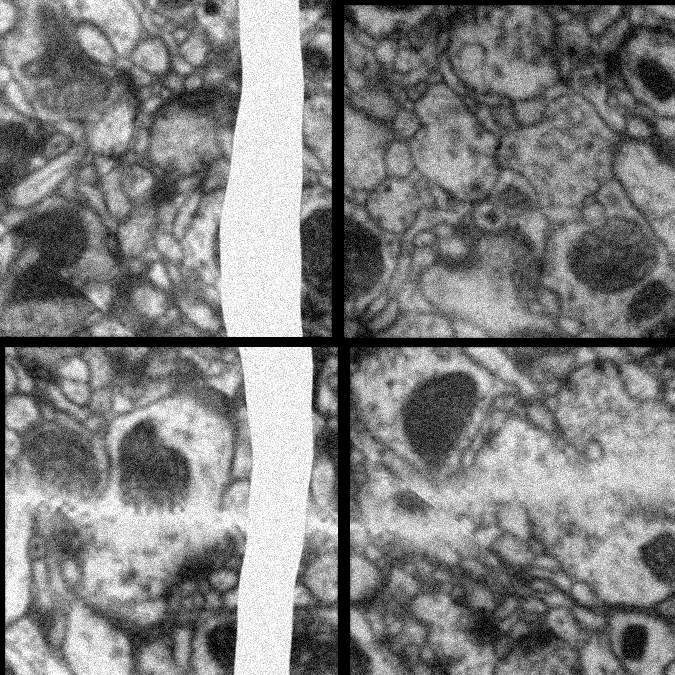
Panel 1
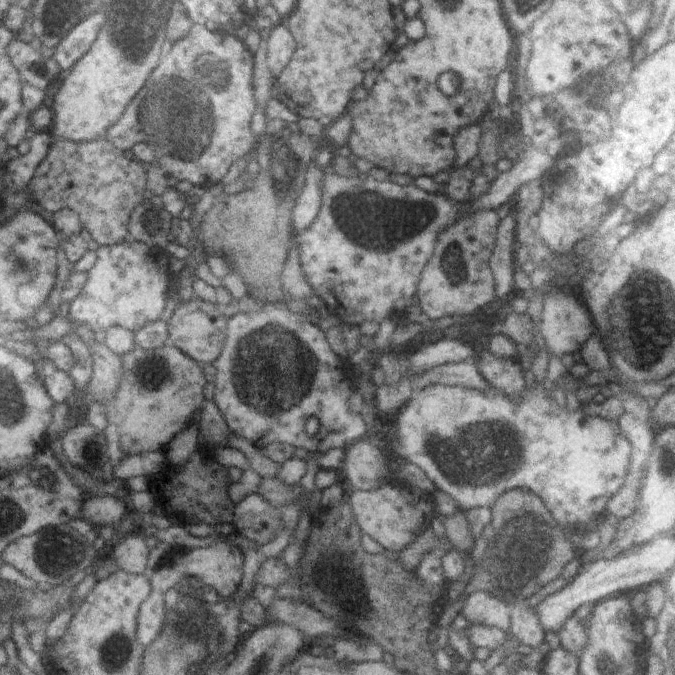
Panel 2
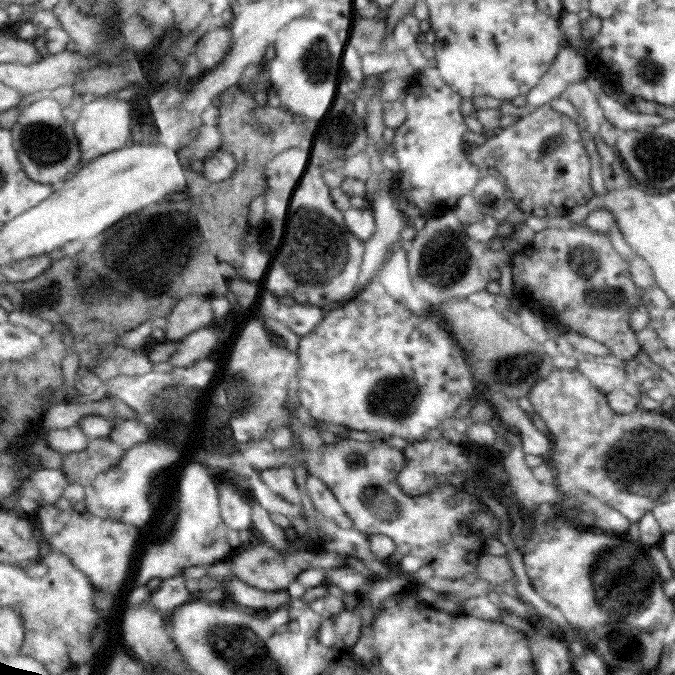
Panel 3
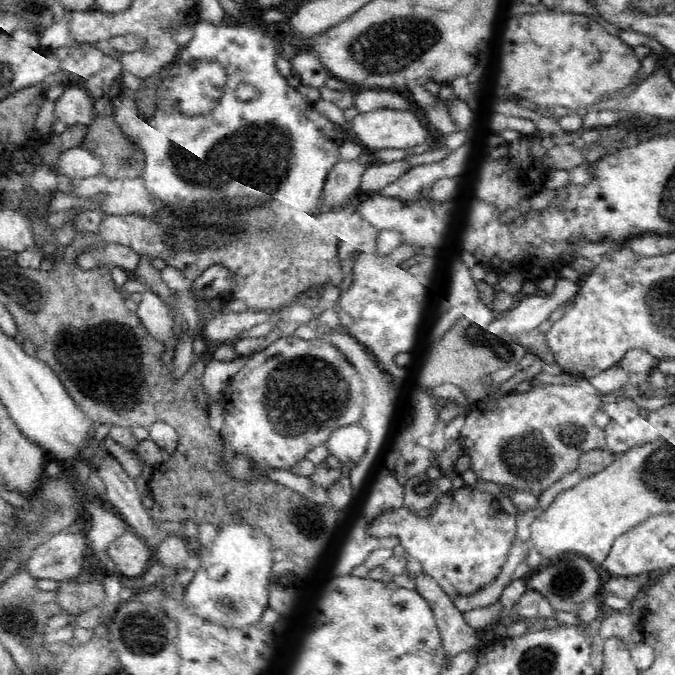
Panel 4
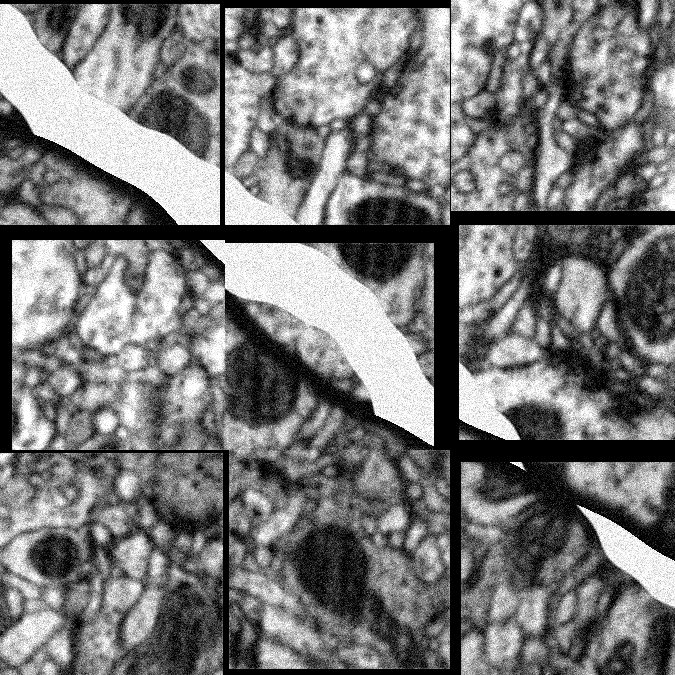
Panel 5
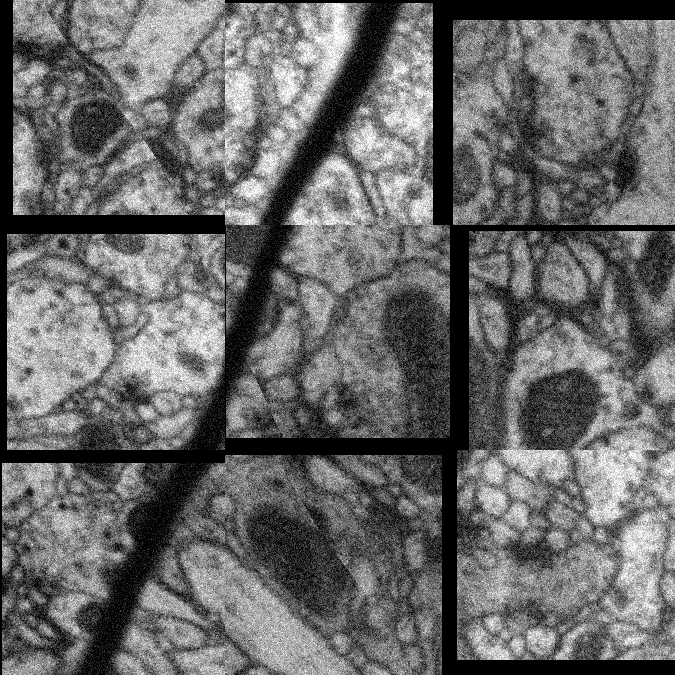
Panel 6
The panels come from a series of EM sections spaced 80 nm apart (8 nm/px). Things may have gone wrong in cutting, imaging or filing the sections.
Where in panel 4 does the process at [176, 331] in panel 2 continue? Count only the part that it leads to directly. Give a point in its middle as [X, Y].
[347, 444]

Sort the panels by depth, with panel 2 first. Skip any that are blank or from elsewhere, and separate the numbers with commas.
2, 1, 5, 4, 3, 6

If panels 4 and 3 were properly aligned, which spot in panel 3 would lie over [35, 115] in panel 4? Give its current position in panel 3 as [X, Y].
[6, 467]

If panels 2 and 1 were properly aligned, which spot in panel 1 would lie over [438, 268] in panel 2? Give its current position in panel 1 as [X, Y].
[381, 452]

